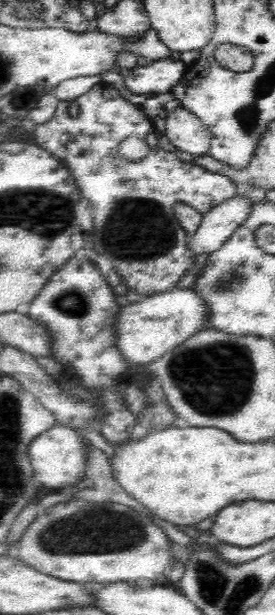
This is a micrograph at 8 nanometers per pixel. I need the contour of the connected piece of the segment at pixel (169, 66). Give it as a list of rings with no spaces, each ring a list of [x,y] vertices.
[[[162,59],[137,66],[124,77],[124,82],[132,94],[166,93],[178,84],[188,66],[182,60]]]

